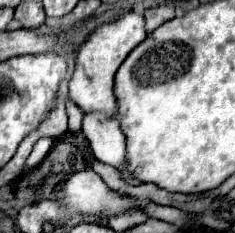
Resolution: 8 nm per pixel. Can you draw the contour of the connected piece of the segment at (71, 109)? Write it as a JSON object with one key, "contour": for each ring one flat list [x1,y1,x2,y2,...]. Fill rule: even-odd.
{"contour":[[68,98,66,100,66,112,68,112,68,130,70,132,80,132,82,130,82,110]]}

